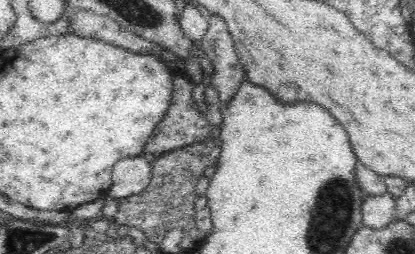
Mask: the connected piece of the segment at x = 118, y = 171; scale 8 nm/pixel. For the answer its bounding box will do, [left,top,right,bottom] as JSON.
[106,154,151,199]

